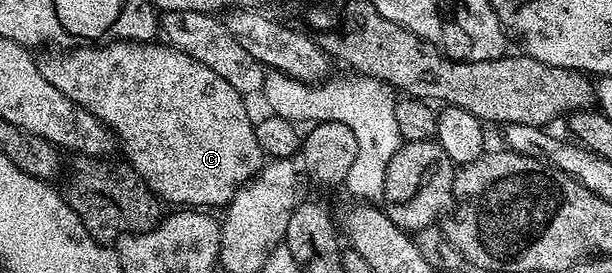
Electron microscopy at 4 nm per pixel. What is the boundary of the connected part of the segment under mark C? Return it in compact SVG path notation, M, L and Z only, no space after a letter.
M113 41L107 47L96 47L100 45L78 45L75 51L62 51L59 55L50 55L46 60L41 60L42 75L52 85L56 85L56 89L60 89L60 93L64 93L64 97L68 97L74 102L75 107L92 113L103 123L105 127L110 128L111 132L116 136L120 147L127 151L124 155L125 162L133 167L134 172L141 177L151 191L158 196L163 204L181 205L186 209L214 209L210 207L225 208L230 200L241 187L245 187L264 166L264 156L260 145L256 141L256 133L254 132L255 120L250 119L250 111L246 108L247 101L244 95L238 92L228 83L224 81L219 74L214 73L212 69L208 69L207 65L201 64L200 61L193 60L188 53L184 53L177 48L167 45L162 41L151 41L149 43L140 43L137 41Z

